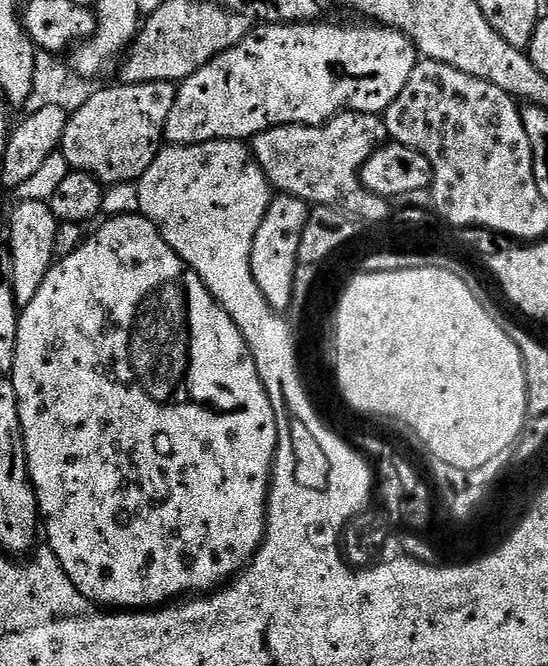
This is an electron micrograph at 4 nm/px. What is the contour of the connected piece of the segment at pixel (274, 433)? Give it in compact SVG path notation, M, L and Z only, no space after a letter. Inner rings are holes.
M139 214L131 216L113 216L103 221L105 224L85 239L74 250L74 254L61 256L53 263L51 270L46 274L42 282L42 290L34 294L29 304L23 305L18 322L18 338L16 339L16 353L14 354L14 366L10 373L10 379L14 386L14 394L18 398L18 414L20 415L20 429L24 435L24 449L28 459L28 473L32 479L32 488L36 492L36 507L39 519L42 521L42 532L48 535L46 546L58 558L62 570L74 582L76 589L94 604L99 604L108 610L155 610L169 602L179 601L189 594L208 594L213 590L229 583L252 561L252 557L260 548L264 540L264 534L268 530L268 490L272 482L272 462L276 458L276 447L278 446L278 426L274 406L270 402L268 392L264 389L262 378L258 374L258 366L252 357L252 351L248 349L246 338L238 330L238 326L222 310L222 306L206 290L202 278L192 271L184 259L177 254L162 238L162 234L145 216Z

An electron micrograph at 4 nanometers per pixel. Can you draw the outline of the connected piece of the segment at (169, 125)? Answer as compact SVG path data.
M356 22L360 24L260 24L253 27L238 46L218 54L202 70L190 74L190 78L179 81L174 98L174 107L170 109L170 118L166 118L164 127L164 139L168 144L205 144L211 140L239 140L241 142L251 141L253 136L265 132L271 128L280 128L284 124L327 124L333 116L341 112L370 112L382 114L402 94L402 86L410 79L414 66L418 63L418 53L412 40L401 32L395 32L393 28L385 28L375 22Z

